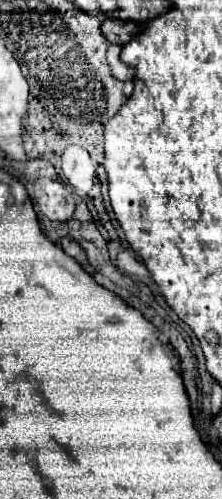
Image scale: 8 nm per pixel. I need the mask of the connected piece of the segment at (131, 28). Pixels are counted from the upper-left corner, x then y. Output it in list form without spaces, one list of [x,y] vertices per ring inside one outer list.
[[[108,17],[102,23],[102,33],[106,35],[106,39],[110,39],[110,43],[126,45],[134,35],[138,35],[140,27],[142,25],[136,21],[118,21],[114,17]]]

